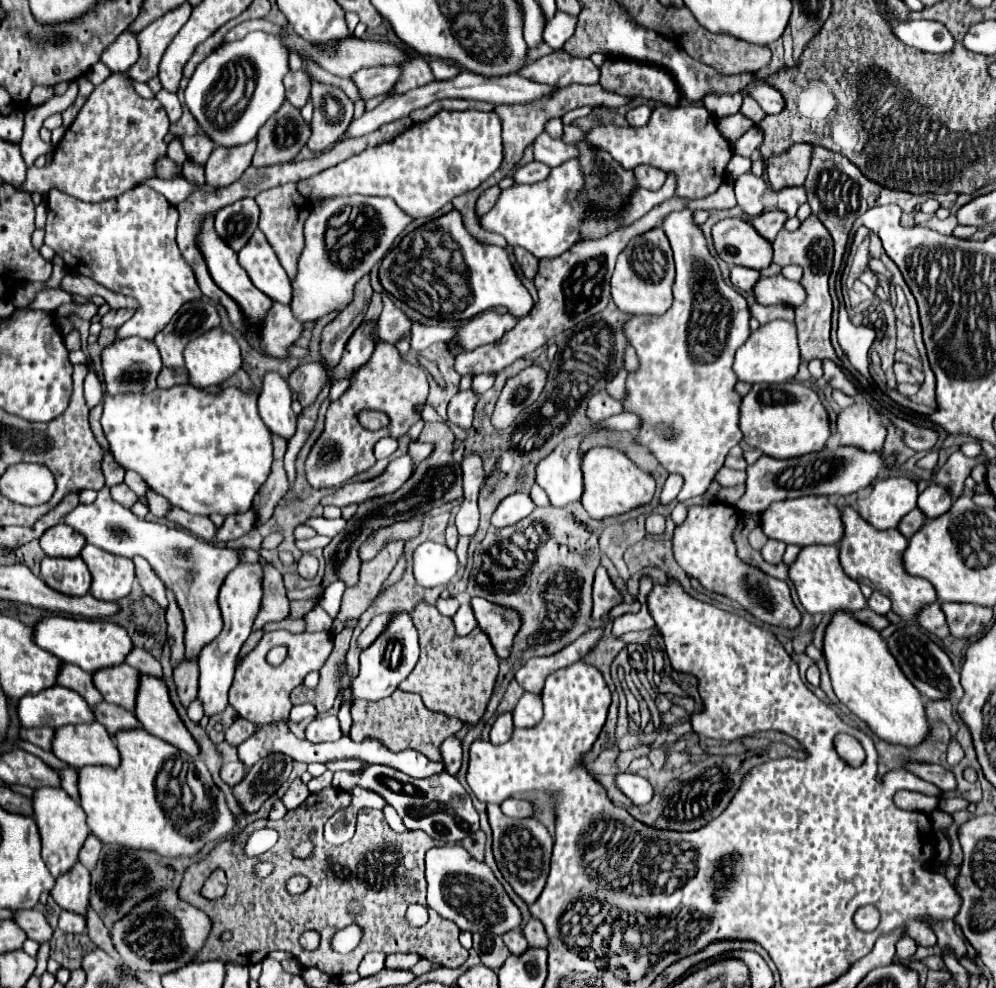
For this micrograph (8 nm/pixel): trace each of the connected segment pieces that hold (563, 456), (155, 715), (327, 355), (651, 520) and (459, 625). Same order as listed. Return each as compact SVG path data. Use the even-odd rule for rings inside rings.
M582 436L566 438L554 452L540 460L536 468L536 482L546 490L552 506L562 508L572 502L580 502L580 496L584 494L582 460L578 456L580 442Z
M142 674L140 676L140 686L138 686L138 698L136 698L136 710L134 710L136 718L140 720L142 728L146 732L150 732L152 736L156 738L162 738L164 742L184 750L186 754L190 756L198 756L200 754L200 746L198 742L194 740L194 736L188 732L188 728L184 726L184 722L180 720L172 700L170 700L170 694L168 694L168 686L164 684L164 680L158 680L158 678L152 678L148 674Z
M366 274L362 280L356 282L354 288L354 298L348 308L344 308L324 330L320 336L320 356L322 364L336 366L342 358L344 346L352 332L362 324L368 304L372 296L372 286L370 286L370 274Z
M650 514L646 518L646 532L652 536L660 536L664 532L664 516L660 514Z
M462 604L462 606L458 608L458 612L454 614L452 620L454 620L454 626L456 626L456 634L458 634L458 636L466 636L466 634L470 634L470 632L478 626L470 604Z

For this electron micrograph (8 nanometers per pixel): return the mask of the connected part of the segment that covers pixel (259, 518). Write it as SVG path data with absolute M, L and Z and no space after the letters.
M272 436L272 444L274 444L274 464L272 464L272 472L266 480L266 484L262 484L260 492L256 494L254 500L254 508L256 508L256 528L262 526L274 510L274 504L286 494L288 490L288 478L284 476L284 452L288 448L288 440L280 440L278 436Z

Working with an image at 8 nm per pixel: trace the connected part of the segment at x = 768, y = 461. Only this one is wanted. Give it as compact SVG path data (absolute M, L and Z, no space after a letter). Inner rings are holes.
M840 446L836 450L824 448L820 452L800 456L800 458L792 458L792 460L776 460L776 458L770 458L770 456L760 456L754 464L750 464L746 468L746 472L748 472L746 494L736 502L736 508L742 510L740 528L736 530L738 556L748 564L758 566L760 570L764 570L768 566L768 562L762 558L762 554L750 546L748 534L756 527L758 516L772 502L798 498L798 496L806 496L806 494L824 494L824 496L852 494L860 488L868 486L874 478L878 478L890 462L892 460L886 460L880 454L868 454L864 450L848 448L848 446Z

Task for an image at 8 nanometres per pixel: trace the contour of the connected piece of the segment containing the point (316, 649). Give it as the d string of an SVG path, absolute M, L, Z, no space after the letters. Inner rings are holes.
M288 630L264 632L258 646L248 656L244 656L236 666L234 682L230 686L230 704L238 706L238 702L272 702L272 698L282 698L282 702L288 702L292 688L302 684L308 672L322 668L328 654L332 652L332 646L334 646L332 632L312 632L312 634L308 632L292 634ZM278 644L288 646L288 656L280 666L274 668L266 662L266 652Z

